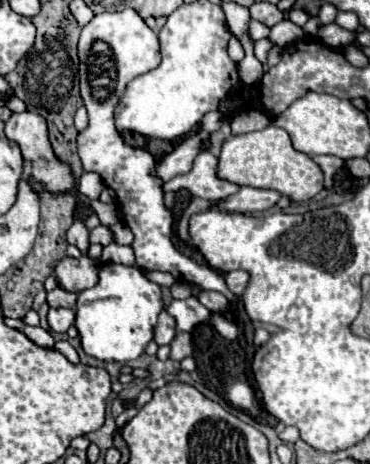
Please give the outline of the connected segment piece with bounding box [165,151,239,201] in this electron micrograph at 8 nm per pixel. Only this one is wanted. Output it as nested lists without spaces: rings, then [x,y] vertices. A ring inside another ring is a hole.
[[[201,151],[195,157],[195,163],[189,173],[177,175],[165,185],[165,191],[179,191],[179,189],[187,189],[191,195],[207,201],[221,201],[237,193],[239,185],[219,179],[215,175],[215,155],[209,151]]]

